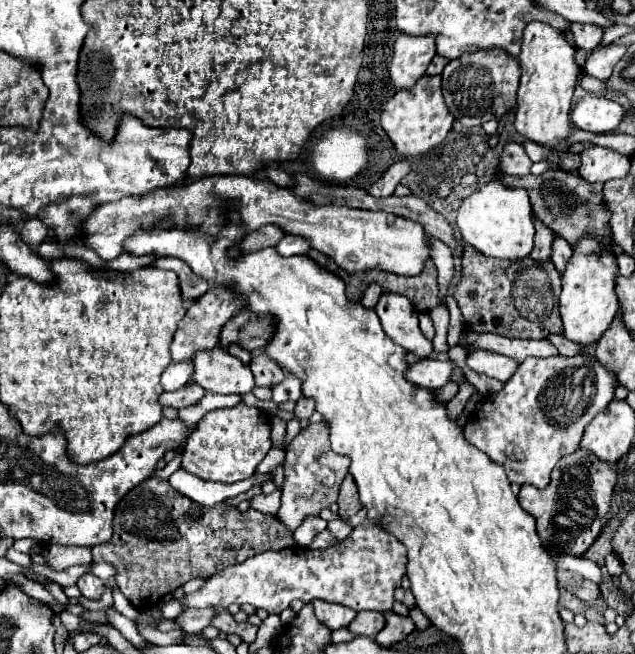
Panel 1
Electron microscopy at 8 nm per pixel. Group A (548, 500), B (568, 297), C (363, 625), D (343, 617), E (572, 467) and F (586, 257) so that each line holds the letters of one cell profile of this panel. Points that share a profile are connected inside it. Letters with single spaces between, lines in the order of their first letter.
A E
B F
C
D

